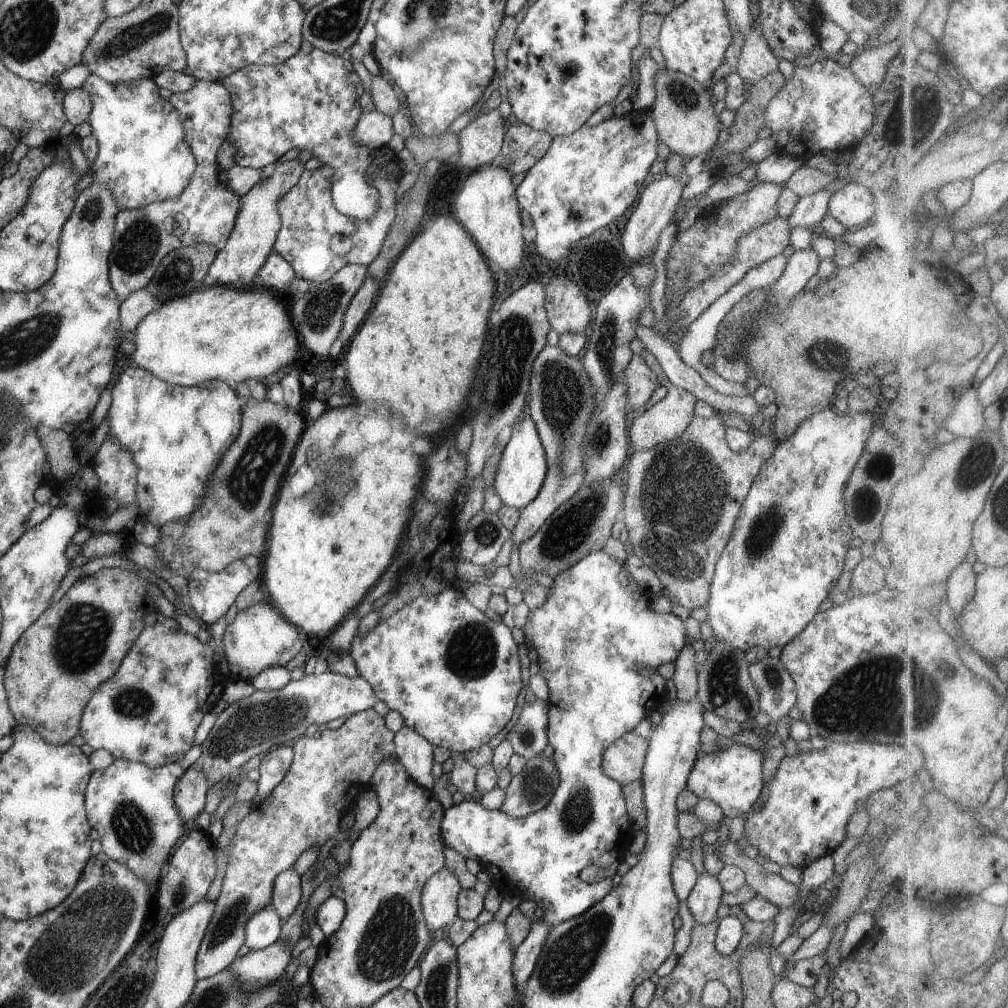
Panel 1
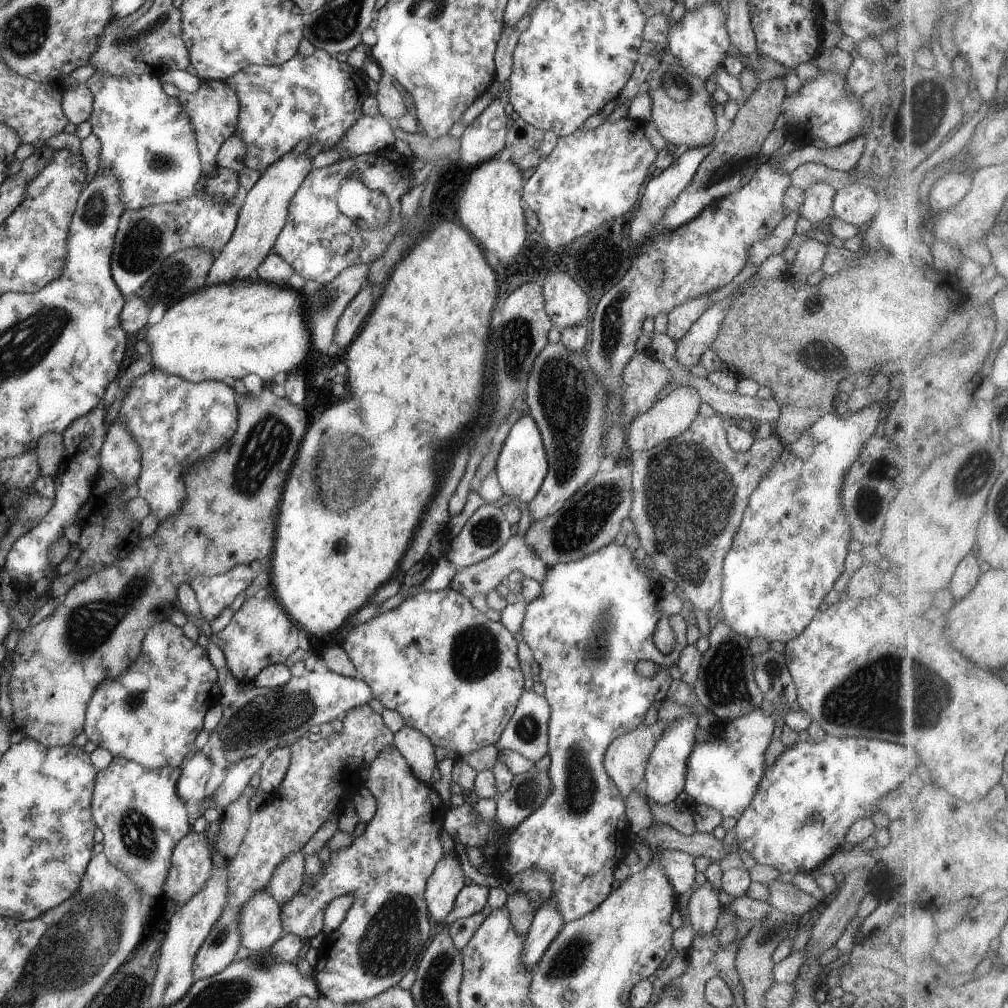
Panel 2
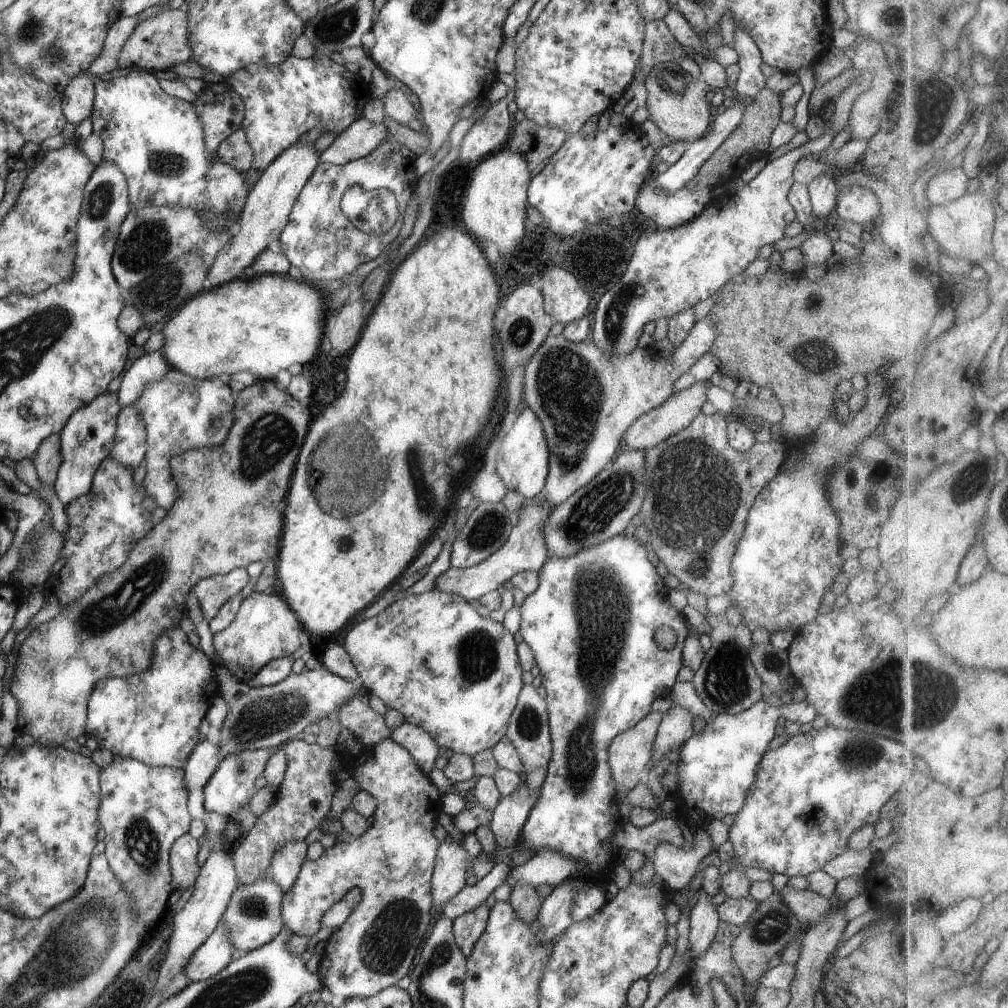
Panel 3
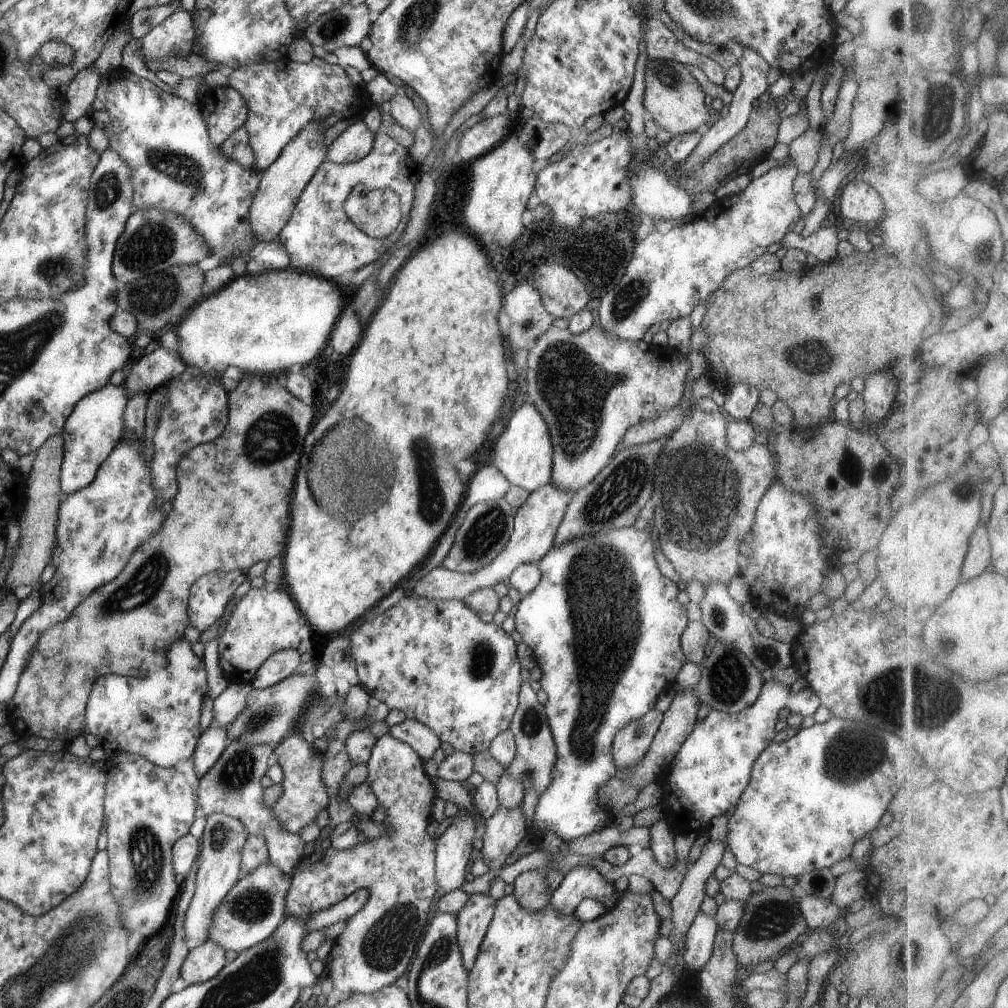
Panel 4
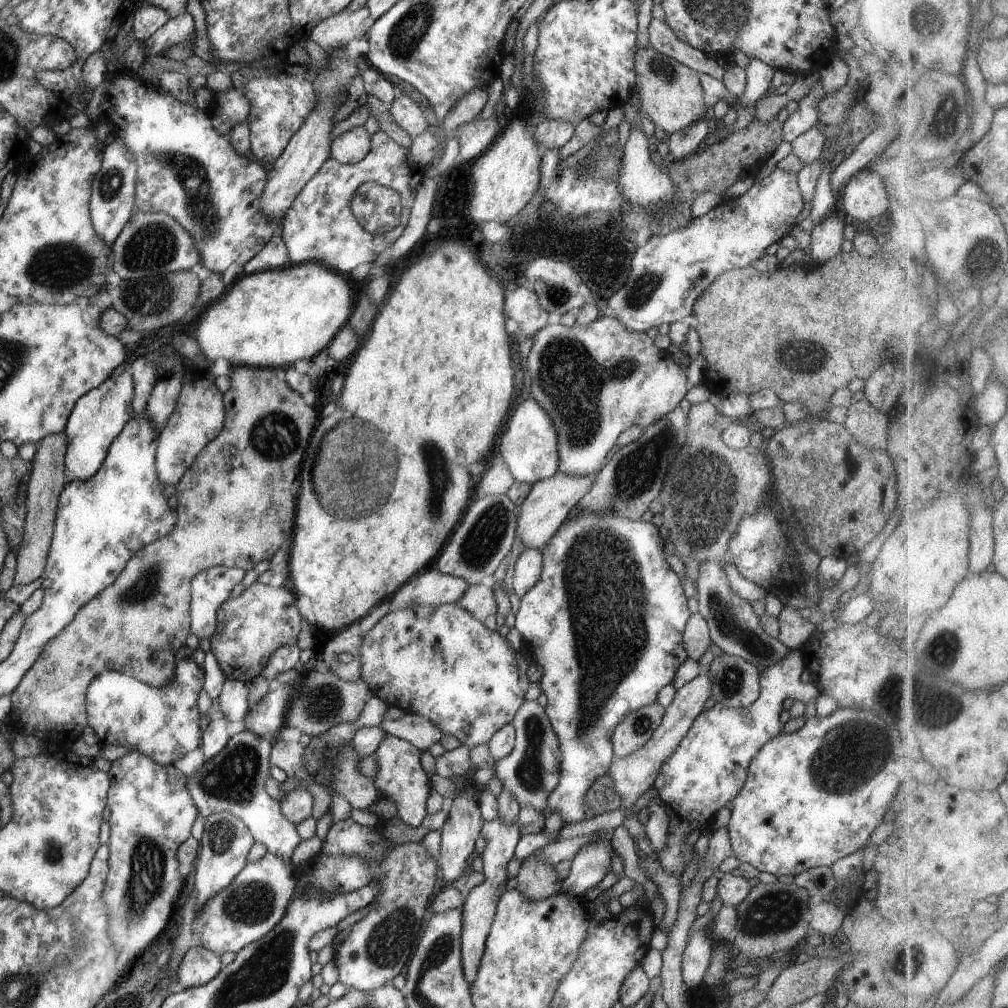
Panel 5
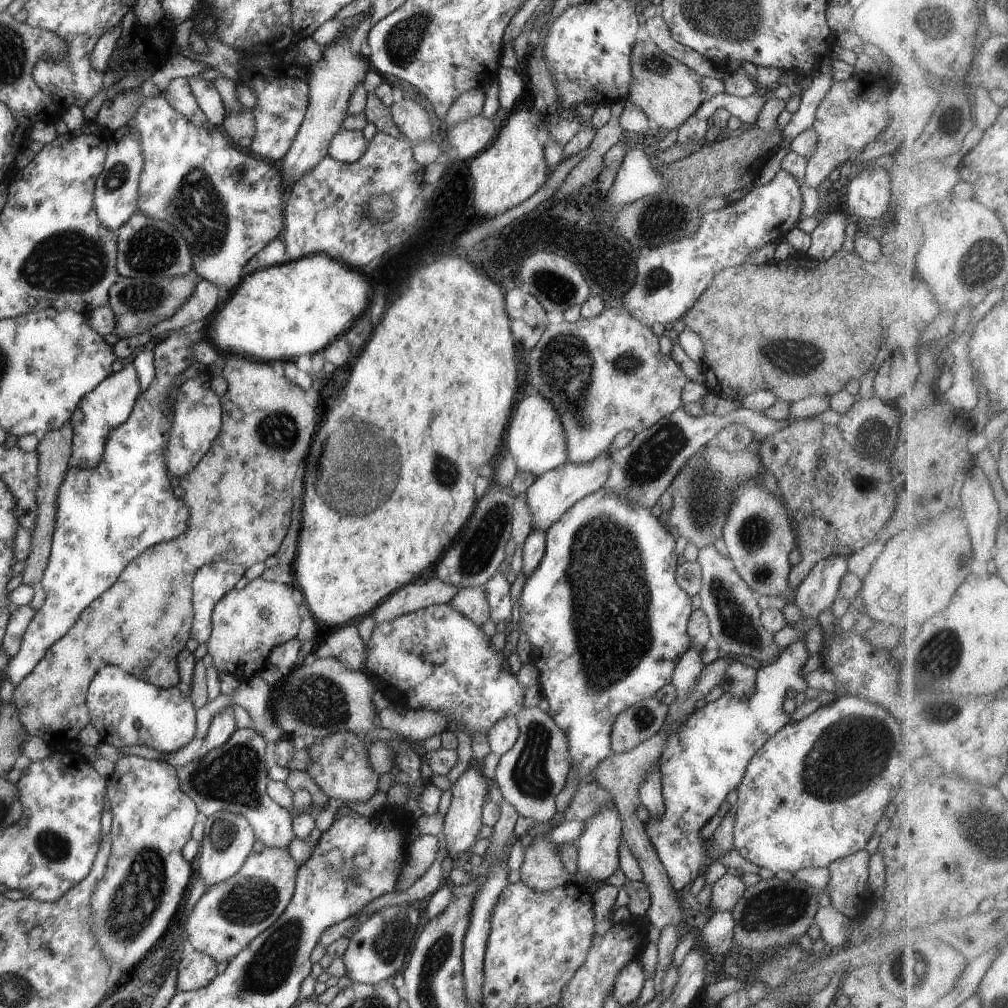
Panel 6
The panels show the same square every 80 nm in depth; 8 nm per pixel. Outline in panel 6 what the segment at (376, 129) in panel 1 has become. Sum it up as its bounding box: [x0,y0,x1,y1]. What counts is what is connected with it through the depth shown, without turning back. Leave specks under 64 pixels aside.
[328,129,368,163]

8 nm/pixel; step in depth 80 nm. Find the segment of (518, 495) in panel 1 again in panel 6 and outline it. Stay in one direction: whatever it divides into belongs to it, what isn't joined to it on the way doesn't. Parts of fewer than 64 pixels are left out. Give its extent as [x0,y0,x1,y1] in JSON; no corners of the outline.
[506,394,569,478]

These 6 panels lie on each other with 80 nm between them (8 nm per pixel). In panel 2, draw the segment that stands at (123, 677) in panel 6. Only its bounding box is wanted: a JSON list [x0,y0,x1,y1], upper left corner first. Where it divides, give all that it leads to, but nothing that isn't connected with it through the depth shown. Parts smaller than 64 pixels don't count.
[85,621,221,769]

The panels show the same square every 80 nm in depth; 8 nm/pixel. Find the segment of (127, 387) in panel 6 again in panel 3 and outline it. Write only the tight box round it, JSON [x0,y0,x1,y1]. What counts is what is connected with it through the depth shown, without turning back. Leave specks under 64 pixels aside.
[53,391,120,508]

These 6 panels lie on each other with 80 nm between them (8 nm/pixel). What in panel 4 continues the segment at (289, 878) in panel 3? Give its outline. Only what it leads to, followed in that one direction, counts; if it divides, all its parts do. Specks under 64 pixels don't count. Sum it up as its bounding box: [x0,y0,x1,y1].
[198,740,305,876]

